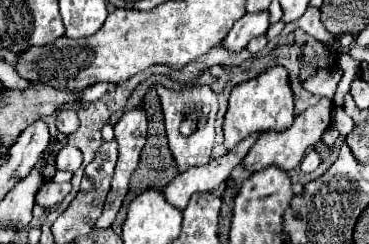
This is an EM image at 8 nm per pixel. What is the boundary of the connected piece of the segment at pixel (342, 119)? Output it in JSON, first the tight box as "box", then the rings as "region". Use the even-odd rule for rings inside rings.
{"box":[331,106,353,136],"region":[[[337,106],[337,108],[333,110],[333,122],[331,122],[331,126],[333,126],[335,130],[339,130],[341,136],[347,136],[347,134],[353,130],[353,120],[345,114],[345,110],[343,110],[341,106]]]}

